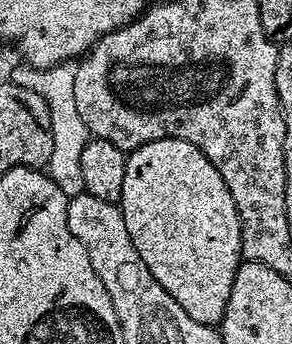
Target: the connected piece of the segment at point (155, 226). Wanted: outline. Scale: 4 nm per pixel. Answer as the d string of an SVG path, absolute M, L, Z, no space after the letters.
M183 139L148 141L148 145L140 145L127 154L120 206L128 237L132 237L132 245L136 245L136 253L140 253L152 277L172 293L172 301L176 301L192 321L217 328L226 312L228 297L232 297L232 281L243 257L236 201L232 201L232 193L228 185L224 185L224 177L220 177L216 165L212 165L196 145Z

